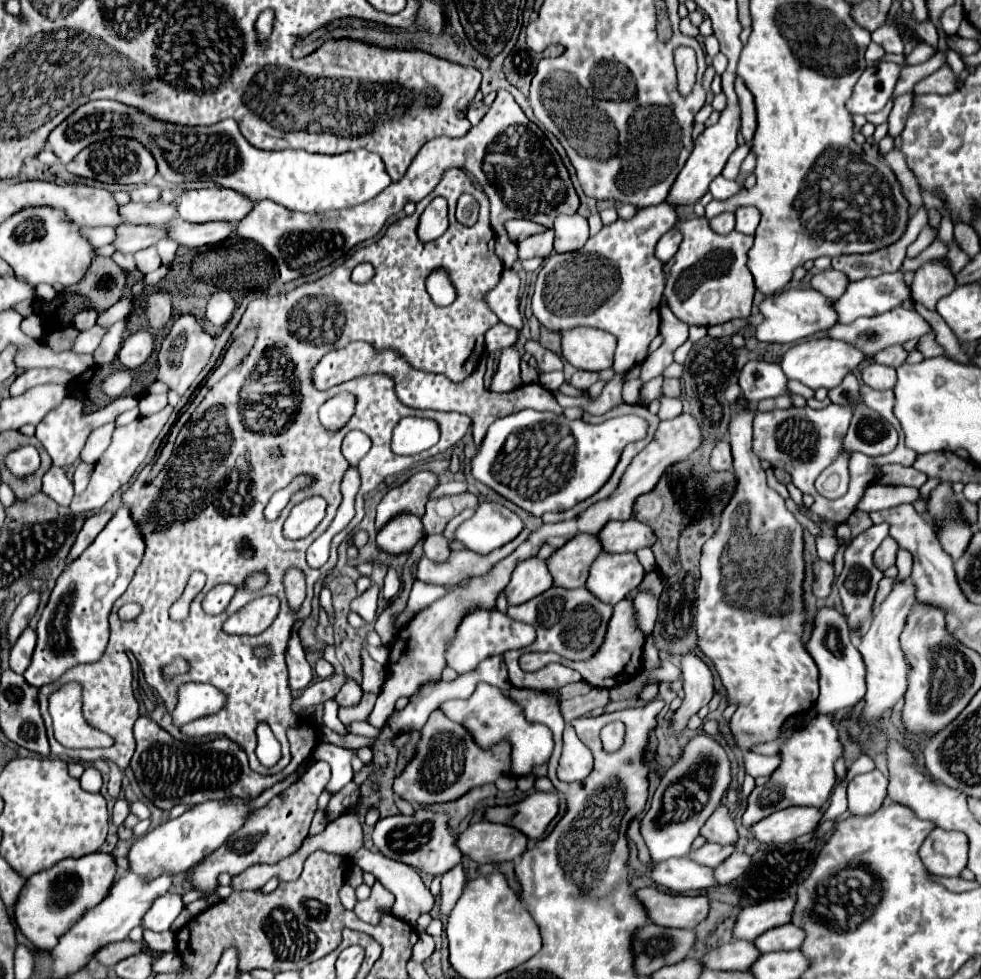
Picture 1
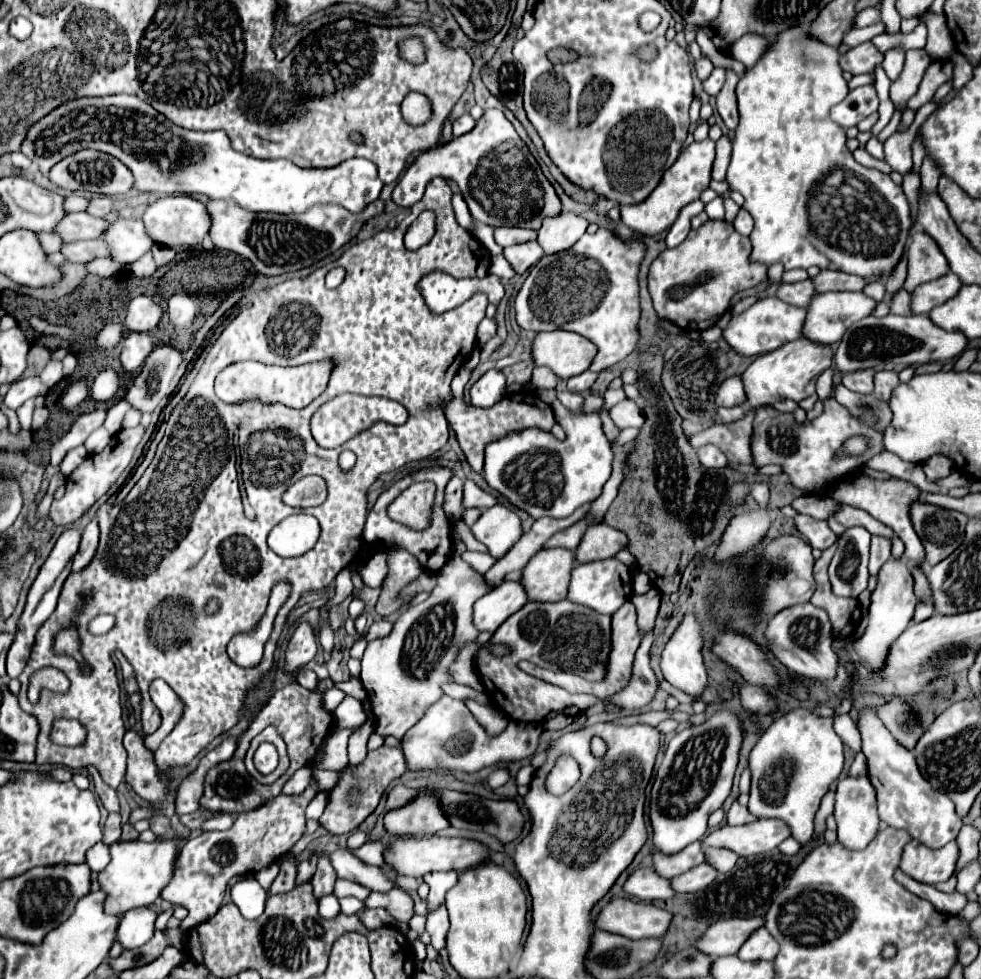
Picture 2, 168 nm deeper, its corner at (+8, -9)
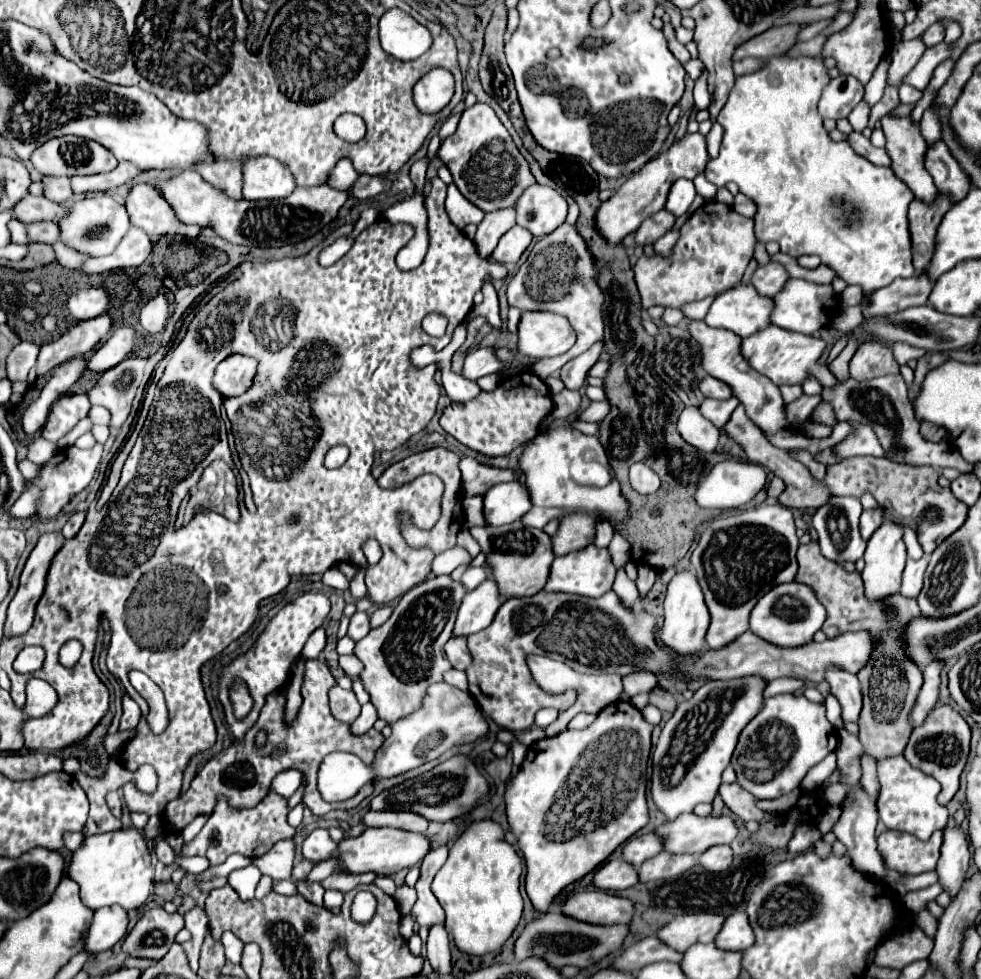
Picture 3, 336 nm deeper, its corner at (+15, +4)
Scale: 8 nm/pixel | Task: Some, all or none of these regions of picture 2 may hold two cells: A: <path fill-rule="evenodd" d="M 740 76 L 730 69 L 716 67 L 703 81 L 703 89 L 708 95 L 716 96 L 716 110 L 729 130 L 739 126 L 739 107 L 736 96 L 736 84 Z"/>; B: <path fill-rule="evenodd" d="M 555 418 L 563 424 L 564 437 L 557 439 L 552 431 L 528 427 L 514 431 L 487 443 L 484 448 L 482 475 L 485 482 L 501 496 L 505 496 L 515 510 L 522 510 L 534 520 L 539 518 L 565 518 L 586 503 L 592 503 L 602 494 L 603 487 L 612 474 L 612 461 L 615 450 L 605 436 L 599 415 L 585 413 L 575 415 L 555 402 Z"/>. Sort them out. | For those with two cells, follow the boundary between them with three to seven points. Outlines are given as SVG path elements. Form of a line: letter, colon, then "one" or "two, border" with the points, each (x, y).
A: two, border (726, 69), (725, 81), (716, 95)
B: one

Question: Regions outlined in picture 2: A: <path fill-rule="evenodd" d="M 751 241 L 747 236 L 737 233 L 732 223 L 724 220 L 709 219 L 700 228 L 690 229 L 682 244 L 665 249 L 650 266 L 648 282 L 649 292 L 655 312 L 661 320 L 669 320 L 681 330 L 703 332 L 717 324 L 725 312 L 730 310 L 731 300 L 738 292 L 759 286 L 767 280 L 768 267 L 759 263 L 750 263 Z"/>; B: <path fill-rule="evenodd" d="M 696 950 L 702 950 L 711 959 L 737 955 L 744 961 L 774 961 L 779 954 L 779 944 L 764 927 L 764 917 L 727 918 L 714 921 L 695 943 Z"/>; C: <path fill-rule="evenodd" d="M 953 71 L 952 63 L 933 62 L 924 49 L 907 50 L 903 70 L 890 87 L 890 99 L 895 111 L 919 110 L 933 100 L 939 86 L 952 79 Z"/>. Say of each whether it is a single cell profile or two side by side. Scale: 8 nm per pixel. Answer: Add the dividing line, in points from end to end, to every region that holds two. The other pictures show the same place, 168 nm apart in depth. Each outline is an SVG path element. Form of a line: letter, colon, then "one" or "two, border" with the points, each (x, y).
A: one
B: two, border (763, 927), (758, 928), (740, 946), (736, 954)
C: two, border (933, 62), (923, 72), (916, 91), (906, 104), (908, 108)

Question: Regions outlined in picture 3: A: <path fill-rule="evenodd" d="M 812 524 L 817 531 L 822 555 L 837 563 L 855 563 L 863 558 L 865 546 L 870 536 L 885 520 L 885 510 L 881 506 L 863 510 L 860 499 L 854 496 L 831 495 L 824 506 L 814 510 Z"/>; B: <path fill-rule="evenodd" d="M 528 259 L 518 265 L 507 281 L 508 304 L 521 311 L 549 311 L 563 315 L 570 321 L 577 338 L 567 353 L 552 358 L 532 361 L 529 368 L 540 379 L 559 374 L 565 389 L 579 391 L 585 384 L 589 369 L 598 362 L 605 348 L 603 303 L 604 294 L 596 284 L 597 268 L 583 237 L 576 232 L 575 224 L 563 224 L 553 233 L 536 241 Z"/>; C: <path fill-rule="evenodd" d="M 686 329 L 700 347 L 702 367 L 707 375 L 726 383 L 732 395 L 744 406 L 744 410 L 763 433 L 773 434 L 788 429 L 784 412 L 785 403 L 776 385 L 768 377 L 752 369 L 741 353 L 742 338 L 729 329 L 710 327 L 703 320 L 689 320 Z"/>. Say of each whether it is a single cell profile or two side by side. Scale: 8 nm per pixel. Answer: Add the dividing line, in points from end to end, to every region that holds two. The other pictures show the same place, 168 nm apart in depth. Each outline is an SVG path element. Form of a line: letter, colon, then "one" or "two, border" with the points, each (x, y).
A: two, border (863, 510), (858, 519), (858, 529), (865, 543)
B: two, border (602, 340), (598, 340), (589, 348), (568, 360), (558, 372)
C: one

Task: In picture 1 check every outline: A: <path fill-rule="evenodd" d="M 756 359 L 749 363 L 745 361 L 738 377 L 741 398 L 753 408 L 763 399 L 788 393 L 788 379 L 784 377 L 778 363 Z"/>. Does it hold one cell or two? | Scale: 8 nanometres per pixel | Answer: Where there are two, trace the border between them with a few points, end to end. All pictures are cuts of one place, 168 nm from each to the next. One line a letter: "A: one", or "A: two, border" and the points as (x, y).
A: one

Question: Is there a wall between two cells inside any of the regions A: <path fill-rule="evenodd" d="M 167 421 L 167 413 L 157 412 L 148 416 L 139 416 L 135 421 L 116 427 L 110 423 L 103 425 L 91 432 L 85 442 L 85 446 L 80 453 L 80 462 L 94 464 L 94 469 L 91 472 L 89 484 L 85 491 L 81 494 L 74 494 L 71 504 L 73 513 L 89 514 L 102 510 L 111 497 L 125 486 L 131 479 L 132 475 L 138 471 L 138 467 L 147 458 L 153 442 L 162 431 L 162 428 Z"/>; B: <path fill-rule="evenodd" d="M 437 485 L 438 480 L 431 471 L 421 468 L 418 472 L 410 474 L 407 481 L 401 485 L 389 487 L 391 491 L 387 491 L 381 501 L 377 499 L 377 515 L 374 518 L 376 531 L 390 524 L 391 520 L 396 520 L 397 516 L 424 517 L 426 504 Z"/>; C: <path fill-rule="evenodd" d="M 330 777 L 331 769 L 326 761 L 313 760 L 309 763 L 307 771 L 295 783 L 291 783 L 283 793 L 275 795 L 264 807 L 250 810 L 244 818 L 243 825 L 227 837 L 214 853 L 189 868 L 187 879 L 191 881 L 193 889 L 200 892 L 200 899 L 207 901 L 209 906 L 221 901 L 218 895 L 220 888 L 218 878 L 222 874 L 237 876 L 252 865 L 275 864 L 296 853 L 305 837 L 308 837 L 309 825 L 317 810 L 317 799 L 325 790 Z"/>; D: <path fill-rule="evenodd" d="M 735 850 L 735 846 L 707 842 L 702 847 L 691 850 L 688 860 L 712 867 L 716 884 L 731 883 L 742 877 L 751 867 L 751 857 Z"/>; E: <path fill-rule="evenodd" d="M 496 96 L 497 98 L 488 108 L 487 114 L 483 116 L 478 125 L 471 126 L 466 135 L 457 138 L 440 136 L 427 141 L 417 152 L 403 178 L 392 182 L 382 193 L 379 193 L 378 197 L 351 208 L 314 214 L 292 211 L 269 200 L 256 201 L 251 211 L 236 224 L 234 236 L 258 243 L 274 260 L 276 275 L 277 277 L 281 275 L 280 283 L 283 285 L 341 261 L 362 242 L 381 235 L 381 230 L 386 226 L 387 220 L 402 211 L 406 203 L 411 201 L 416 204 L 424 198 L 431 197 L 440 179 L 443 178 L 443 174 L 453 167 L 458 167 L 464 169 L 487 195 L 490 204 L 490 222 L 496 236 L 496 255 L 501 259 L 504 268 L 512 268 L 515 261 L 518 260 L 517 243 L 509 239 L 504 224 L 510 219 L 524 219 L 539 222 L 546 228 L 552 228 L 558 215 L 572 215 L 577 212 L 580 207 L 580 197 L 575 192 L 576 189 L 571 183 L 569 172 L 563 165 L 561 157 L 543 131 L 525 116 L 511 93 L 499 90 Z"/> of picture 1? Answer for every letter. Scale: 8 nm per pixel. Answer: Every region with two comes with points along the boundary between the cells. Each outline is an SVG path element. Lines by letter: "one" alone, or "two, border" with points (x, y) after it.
A: two, border (116, 427), (113, 430), (110, 442), (94, 463)
B: one
C: one
D: two, border (735, 852), (729, 854), (712, 868)
E: one

